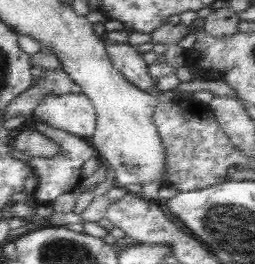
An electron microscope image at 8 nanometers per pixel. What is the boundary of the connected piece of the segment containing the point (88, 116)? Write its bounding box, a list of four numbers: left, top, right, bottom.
[30,93,97,138]

